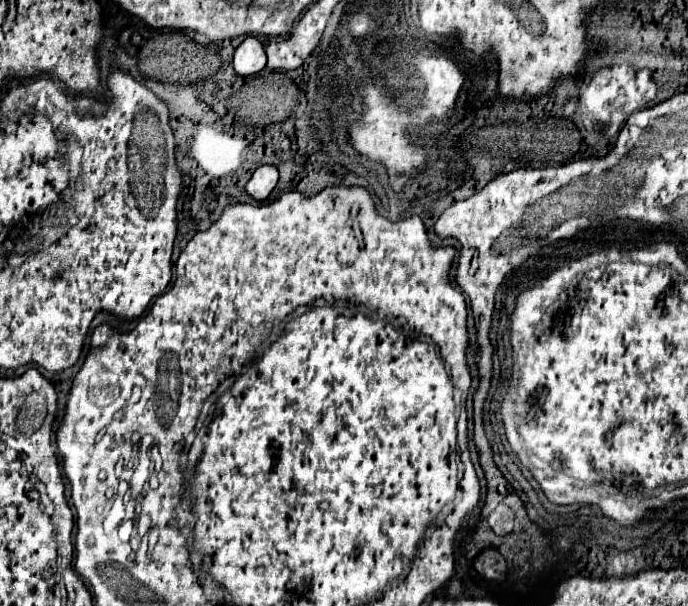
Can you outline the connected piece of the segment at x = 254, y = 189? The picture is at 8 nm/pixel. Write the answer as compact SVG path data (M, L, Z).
M263 165L251 175L249 183L245 185L245 191L257 201L265 201L269 197L269 193L275 189L277 179L279 179L277 169L273 165Z

